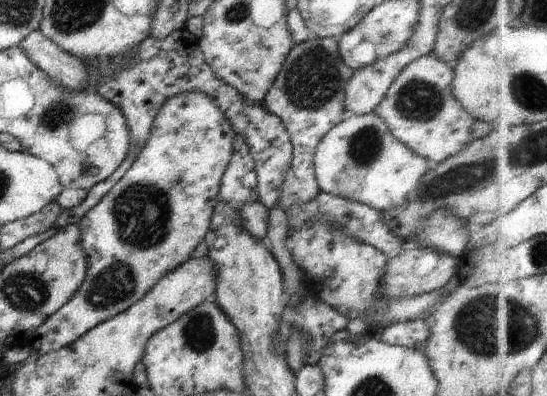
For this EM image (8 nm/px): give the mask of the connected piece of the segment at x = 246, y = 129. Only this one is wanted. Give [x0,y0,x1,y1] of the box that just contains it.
[95,26,292,210]

